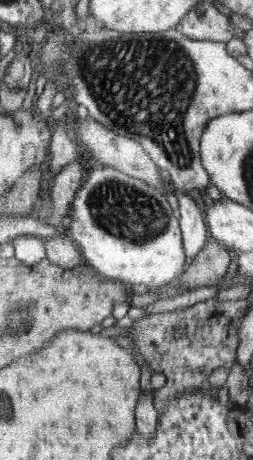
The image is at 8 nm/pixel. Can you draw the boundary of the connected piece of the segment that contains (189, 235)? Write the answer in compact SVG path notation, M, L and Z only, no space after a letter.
M186 192L178 193L180 228L184 234L185 265L184 271L193 262L193 258L201 252L205 241L209 237L207 224L205 222L205 212L201 212L203 206L197 204L195 199Z

